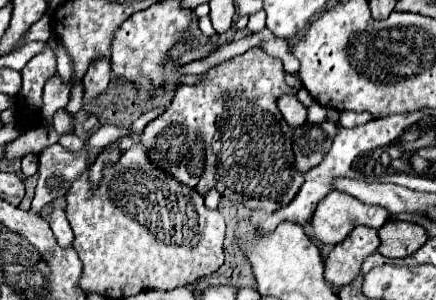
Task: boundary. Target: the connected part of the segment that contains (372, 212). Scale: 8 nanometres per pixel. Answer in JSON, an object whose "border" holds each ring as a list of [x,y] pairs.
{"border":[[[332,190],[314,208],[312,220],[308,222],[308,236],[322,244],[338,244],[354,226],[364,224],[378,230],[386,220],[386,208],[370,206],[344,192]]]}

